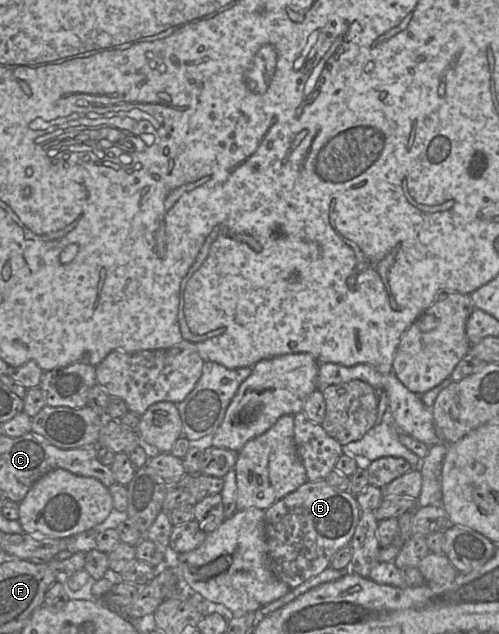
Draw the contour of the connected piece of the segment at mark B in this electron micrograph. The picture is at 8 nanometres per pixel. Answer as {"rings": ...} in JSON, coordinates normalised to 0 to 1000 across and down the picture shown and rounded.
{"rings":[[[615,757],[591,774],[531,804],[541,893],[581,927],[651,899],[669,874],[701,856],[721,819],[713,784],[681,774],[651,757]]]}

